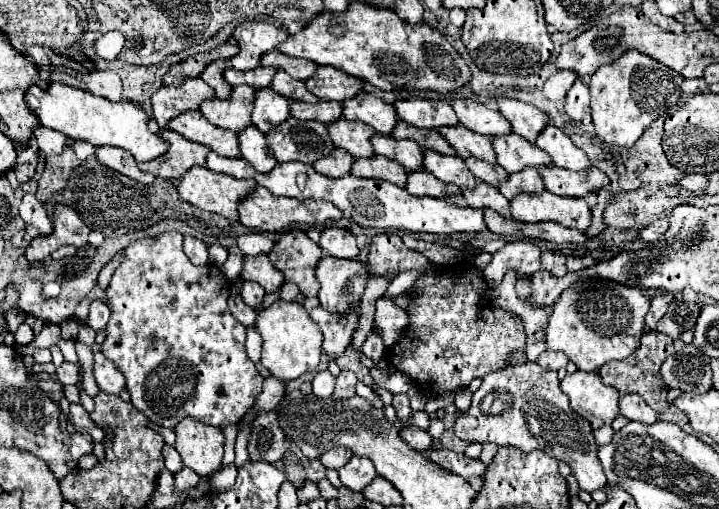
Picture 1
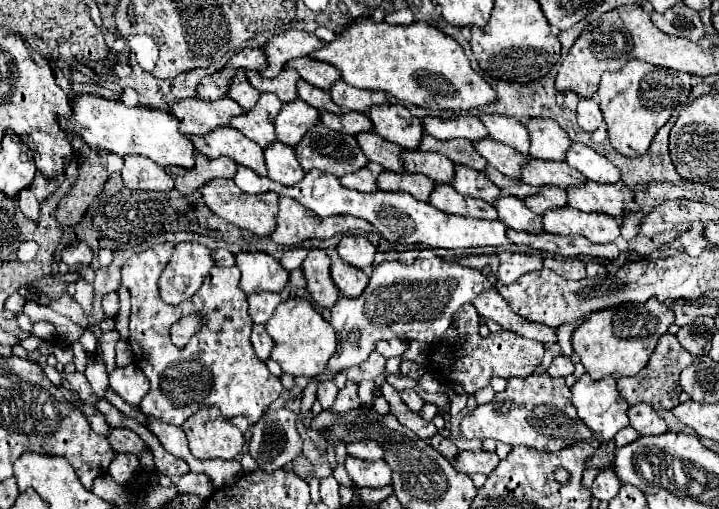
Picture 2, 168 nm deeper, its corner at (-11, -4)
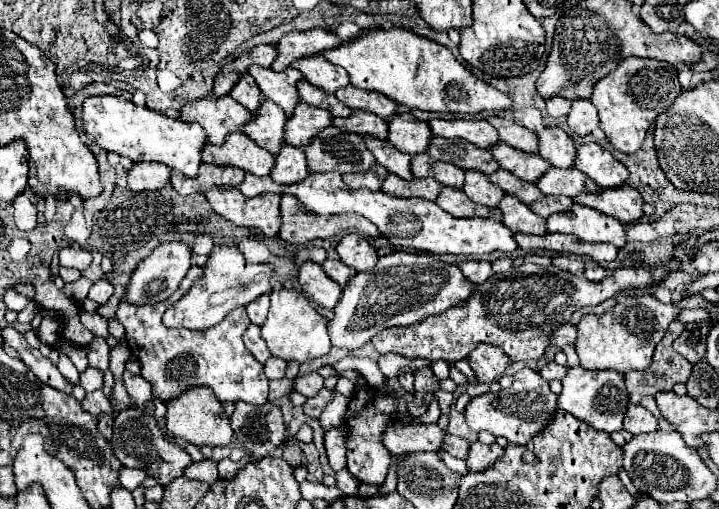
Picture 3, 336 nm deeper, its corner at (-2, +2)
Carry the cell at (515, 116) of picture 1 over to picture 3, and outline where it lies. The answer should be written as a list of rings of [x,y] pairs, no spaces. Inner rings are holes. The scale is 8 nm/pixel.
[[[544,127],[538,135],[538,155],[542,155],[554,167],[574,165],[574,141],[560,127]]]

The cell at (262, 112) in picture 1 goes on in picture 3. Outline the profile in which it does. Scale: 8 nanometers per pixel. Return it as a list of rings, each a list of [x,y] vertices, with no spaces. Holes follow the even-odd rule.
[[[300,101],[294,109],[294,113],[286,119],[284,125],[284,139],[288,145],[304,147],[310,143],[310,137],[318,133],[320,129],[330,125],[332,115],[328,111],[322,111],[318,107],[312,107],[304,101]]]

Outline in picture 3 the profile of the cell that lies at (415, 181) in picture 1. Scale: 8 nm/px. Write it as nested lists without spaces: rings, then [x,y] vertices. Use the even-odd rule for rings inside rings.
[[[442,187],[436,199],[436,205],[454,217],[494,217],[498,221],[502,217],[498,207],[474,205],[470,199],[464,197],[460,189],[454,189],[454,187]]]

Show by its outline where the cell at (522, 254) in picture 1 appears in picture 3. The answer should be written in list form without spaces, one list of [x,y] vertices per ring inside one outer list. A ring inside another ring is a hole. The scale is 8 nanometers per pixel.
[[[462,261],[458,263],[458,267],[462,269],[462,273],[466,275],[468,281],[474,281],[474,283],[484,283],[488,281],[490,277],[494,277],[494,271],[492,271],[492,263],[490,261]]]

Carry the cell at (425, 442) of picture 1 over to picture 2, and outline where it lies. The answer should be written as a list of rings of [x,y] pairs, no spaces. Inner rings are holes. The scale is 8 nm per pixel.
[[[439,433],[435,435],[435,437],[431,437],[431,447],[435,447],[443,457],[447,457],[449,461],[455,461],[455,457],[457,457],[457,453],[459,453],[459,449],[449,441],[449,439],[445,439],[445,437],[441,437]]]

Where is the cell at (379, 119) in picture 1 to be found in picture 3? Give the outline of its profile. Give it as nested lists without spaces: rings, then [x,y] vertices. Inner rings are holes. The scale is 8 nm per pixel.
[[[396,113],[388,121],[388,141],[402,153],[424,153],[430,135],[428,123],[416,119],[412,113]]]

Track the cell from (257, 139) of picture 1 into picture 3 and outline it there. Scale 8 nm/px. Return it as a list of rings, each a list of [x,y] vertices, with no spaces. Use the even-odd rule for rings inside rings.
[[[292,145],[282,147],[280,153],[274,157],[274,167],[270,171],[270,177],[276,183],[290,185],[302,181],[306,175],[308,175],[308,167],[306,167],[304,151]]]

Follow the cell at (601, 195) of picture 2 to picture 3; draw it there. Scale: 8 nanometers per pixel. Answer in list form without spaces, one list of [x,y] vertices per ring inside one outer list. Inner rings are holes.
[[[620,185],[614,189],[602,189],[600,193],[580,193],[574,203],[602,211],[604,215],[616,217],[622,223],[638,221],[642,217],[642,197],[630,185]]]

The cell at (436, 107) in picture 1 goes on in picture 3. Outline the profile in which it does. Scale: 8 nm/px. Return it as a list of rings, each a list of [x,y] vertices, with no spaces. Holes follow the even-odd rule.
[[[432,119],[432,121],[428,121],[428,125],[434,135],[464,139],[464,141],[478,145],[480,149],[488,149],[494,143],[498,143],[498,133],[484,119],[480,119],[480,121],[478,119],[452,119],[452,121]]]

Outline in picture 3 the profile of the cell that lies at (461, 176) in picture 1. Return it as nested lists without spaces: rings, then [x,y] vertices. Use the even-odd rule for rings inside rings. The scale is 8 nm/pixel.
[[[464,171],[464,185],[462,191],[466,193],[466,197],[478,205],[486,205],[486,207],[496,207],[498,201],[502,199],[502,189],[498,189],[498,185],[490,183],[488,177],[484,173],[478,171]]]

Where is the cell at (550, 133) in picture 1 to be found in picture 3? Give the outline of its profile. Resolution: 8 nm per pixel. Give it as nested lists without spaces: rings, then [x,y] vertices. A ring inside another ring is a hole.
[[[584,143],[576,149],[574,167],[592,177],[600,187],[612,189],[626,183],[628,169],[598,143]]]

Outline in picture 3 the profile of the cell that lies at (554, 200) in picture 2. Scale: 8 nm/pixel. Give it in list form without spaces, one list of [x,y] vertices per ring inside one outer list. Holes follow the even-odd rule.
[[[546,195],[540,201],[532,203],[530,209],[536,215],[540,215],[540,217],[546,219],[552,213],[564,213],[564,211],[568,211],[572,205],[574,205],[574,201],[570,197],[564,197],[564,195]]]

